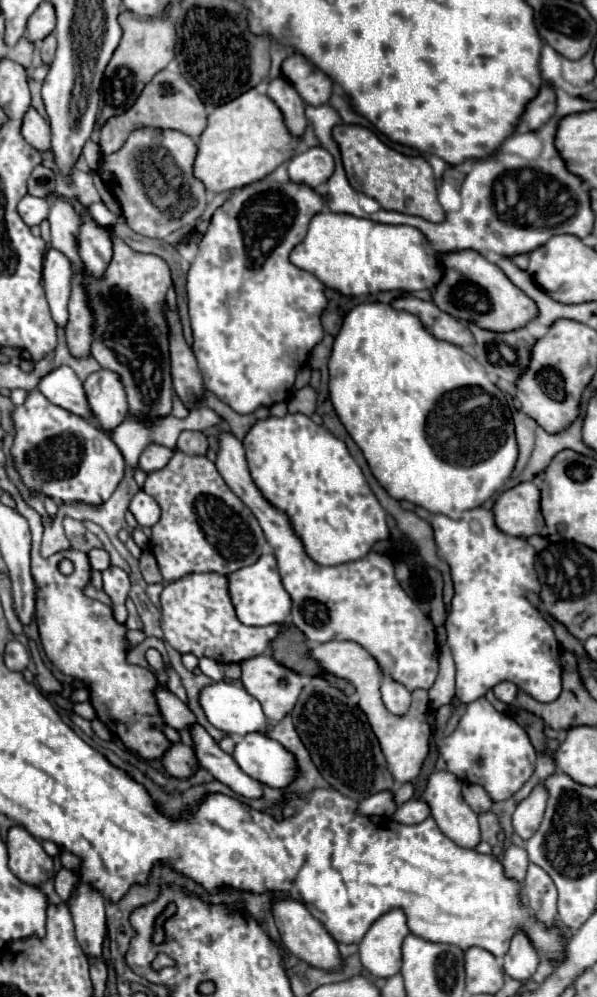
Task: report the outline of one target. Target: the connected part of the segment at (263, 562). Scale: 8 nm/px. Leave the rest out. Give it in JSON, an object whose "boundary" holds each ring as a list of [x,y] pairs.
{"boundary":[[[264,554],[254,566],[242,568],[242,570],[230,574],[228,578],[230,578],[232,604],[236,608],[240,622],[244,622],[248,626],[268,626],[268,624],[284,622],[284,618],[290,614],[292,598],[280,582],[280,574],[278,574],[274,556]]]}

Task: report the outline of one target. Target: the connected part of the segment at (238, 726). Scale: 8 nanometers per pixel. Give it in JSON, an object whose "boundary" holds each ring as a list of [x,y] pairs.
{"boundary":[[[216,682],[200,694],[208,720],[226,734],[246,736],[250,732],[266,732],[268,718],[260,702],[250,696],[244,686],[232,682]]]}

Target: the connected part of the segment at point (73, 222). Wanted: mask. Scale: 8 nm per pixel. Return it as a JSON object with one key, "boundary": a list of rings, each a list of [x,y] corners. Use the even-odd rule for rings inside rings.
{"boundary":[[[56,198],[50,206],[50,228],[52,228],[52,248],[62,252],[74,268],[82,270],[82,260],[78,254],[78,234],[82,226],[80,214],[72,204]]]}

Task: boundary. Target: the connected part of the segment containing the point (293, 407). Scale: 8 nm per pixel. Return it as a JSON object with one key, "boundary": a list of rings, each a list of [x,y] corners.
{"boundary":[[[304,386],[302,390],[296,390],[288,402],[288,412],[302,412],[306,416],[312,416],[316,410],[316,390],[312,386]]]}

